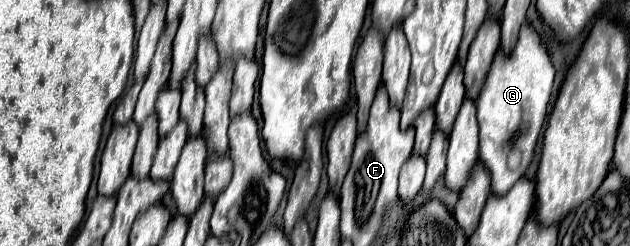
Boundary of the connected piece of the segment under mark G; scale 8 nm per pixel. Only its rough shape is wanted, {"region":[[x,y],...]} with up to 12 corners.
{"region":[[529,24],[475,106],[479,160],[507,194],[533,160],[555,68]]}

